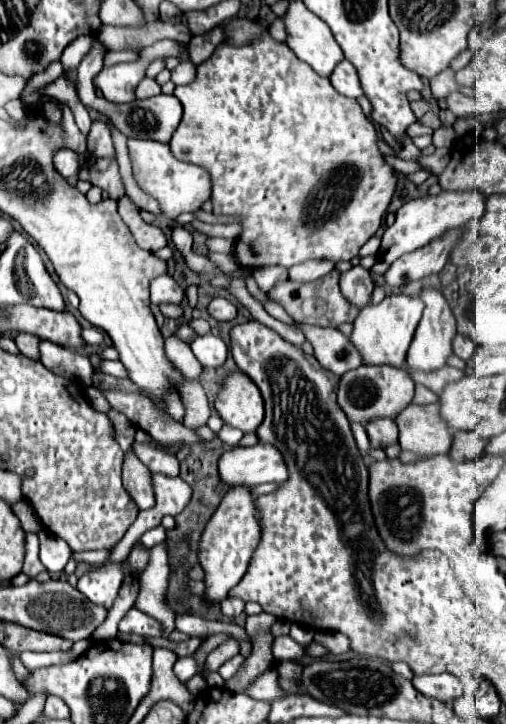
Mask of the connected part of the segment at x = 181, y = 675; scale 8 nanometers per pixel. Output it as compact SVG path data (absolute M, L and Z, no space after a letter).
M188 655L188 657L180 657L176 661L173 671L182 683L186 683L186 681L198 673L197 667L197 662L194 661L194 655Z

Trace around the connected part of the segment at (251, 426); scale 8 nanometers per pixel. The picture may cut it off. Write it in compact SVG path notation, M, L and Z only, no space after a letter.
M242 371L226 375L216 399L214 409L224 423L240 431L256 431L264 419L264 403L256 383Z

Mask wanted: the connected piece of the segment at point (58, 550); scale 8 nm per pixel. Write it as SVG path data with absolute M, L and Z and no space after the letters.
M42 529L38 531L38 541L40 541L40 561L48 571L62 571L66 561L72 555L72 549L62 541L60 537L54 537L54 533Z

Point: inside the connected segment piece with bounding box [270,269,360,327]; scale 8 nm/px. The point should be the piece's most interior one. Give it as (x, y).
(319, 302)

